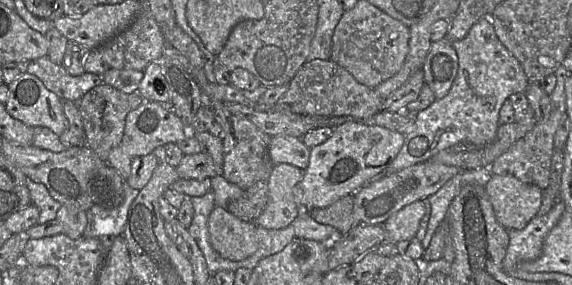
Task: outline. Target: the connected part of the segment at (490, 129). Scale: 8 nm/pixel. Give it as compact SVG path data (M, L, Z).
M489 17L479 19L463 39L452 45L458 57L458 71L449 92L415 115L413 130L405 135L401 150L383 170L382 178L425 162L458 143L484 146L492 142L500 126L499 112L504 101L514 93L525 93L529 82L524 69L499 40Z

